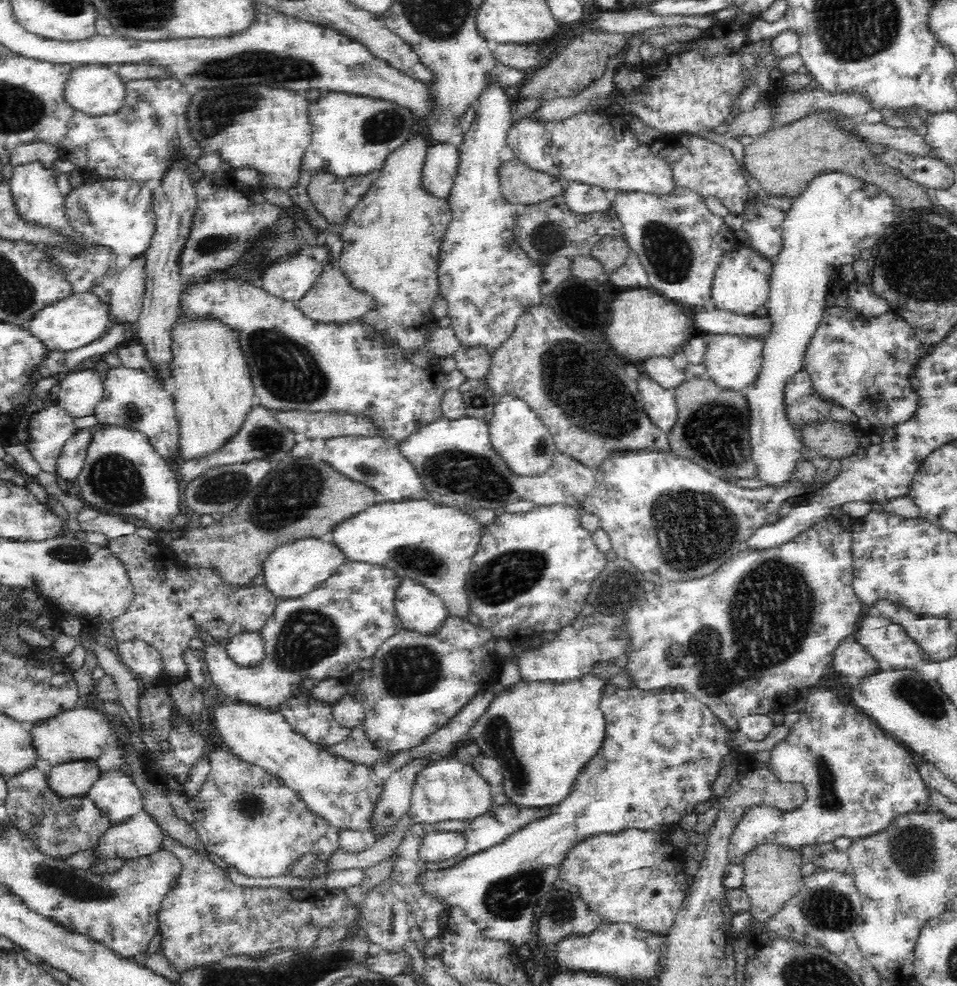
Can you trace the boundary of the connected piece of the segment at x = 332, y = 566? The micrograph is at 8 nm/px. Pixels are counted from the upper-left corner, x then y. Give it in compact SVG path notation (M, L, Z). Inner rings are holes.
M330 536L296 537L274 547L264 564L264 578L276 598L300 596L328 580L348 561L344 549Z

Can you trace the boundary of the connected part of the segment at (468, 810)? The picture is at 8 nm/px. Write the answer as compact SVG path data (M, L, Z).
M454 756L438 758L422 772L418 772L408 810L414 823L437 824L456 820L474 820L478 816L487 814L494 805L492 786L486 777L480 775L473 764L457 760Z

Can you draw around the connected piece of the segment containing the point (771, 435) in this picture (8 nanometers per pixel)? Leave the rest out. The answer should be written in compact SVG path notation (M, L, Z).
M828 172L812 180L810 188L800 196L800 199L792 203L792 208L786 212L787 216L783 223L784 247L772 263L773 272L769 282L768 298L765 302L768 308L766 314L769 325L765 334L763 359L758 374L748 386L746 394L750 407L752 457L758 465L757 477L762 481L765 480L766 485L780 484L780 482L790 480L790 474L797 460L804 455L804 445L797 434L798 428L792 425L788 417L784 390L788 379L804 367L804 358L820 326L827 305L828 292L831 288L828 283L837 281L840 268L844 264L852 264L860 257L860 252L866 249L866 246L874 244L884 234L884 230L887 231L890 222L896 218L899 208L894 205L892 198L880 191L878 187L866 184L862 179L838 172Z

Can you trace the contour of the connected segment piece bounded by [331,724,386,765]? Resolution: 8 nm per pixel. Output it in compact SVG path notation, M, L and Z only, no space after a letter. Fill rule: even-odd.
M362 724L349 729L345 739L331 748L331 752L354 759L354 761L360 761L360 763L368 763L368 765L373 765L376 760L381 759L386 754L374 749L374 745L367 738Z

